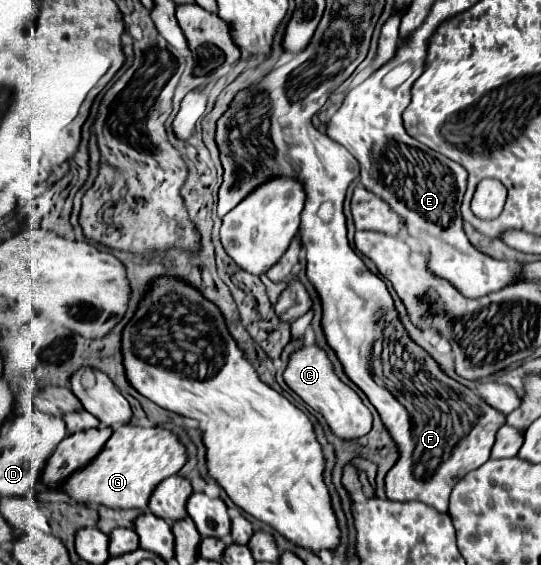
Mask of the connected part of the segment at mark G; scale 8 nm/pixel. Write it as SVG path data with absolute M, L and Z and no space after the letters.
M123 424L113 430L103 452L63 482L61 492L69 494L75 502L89 502L107 508L147 508L149 496L159 482L177 474L187 464L187 450L181 440L165 428L141 428Z

